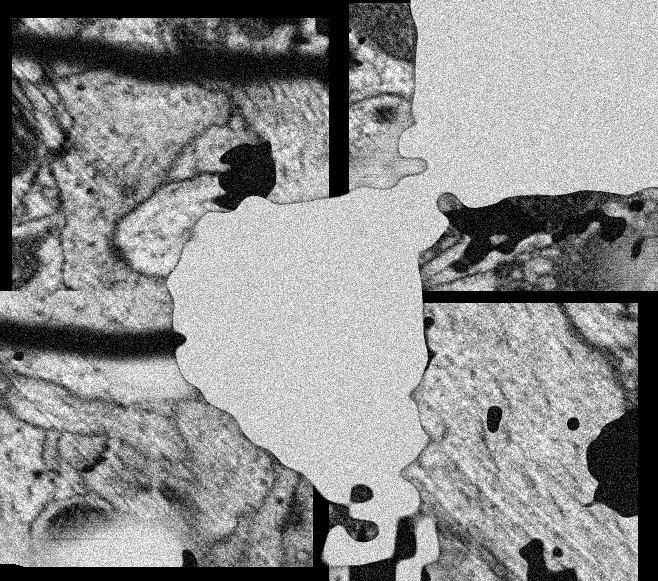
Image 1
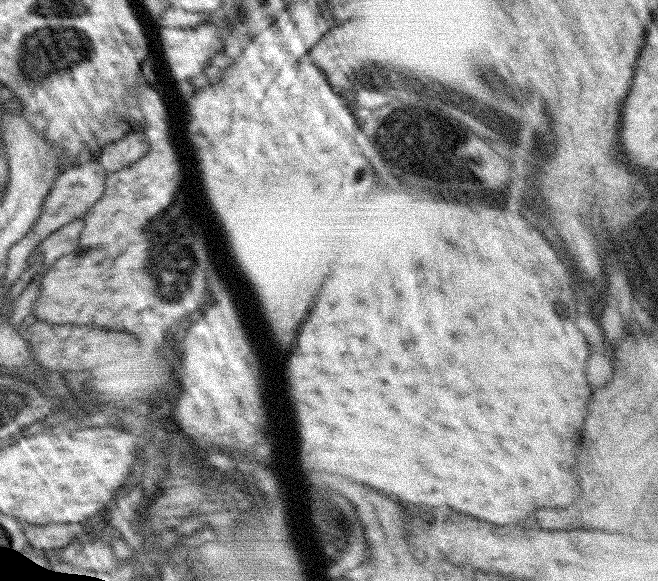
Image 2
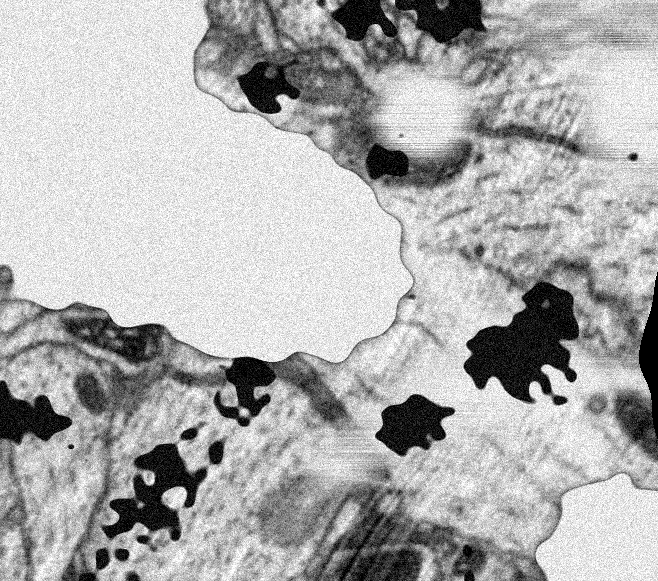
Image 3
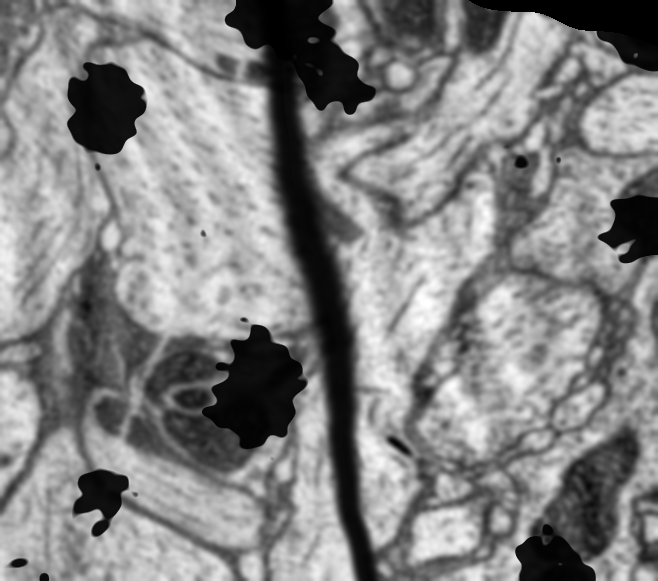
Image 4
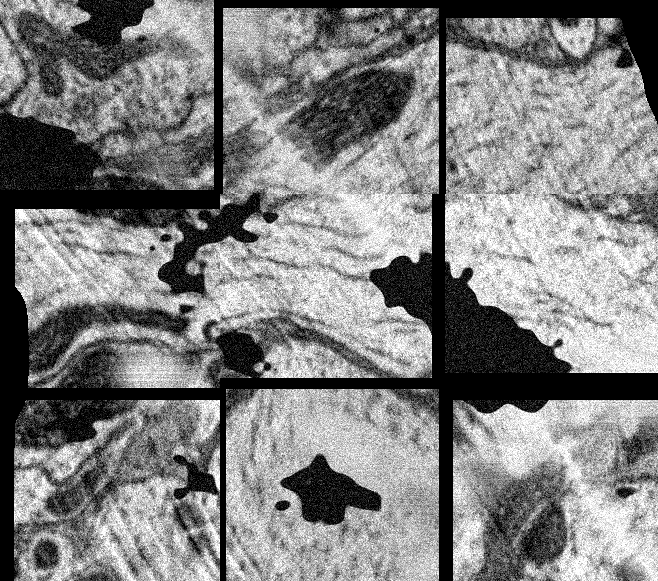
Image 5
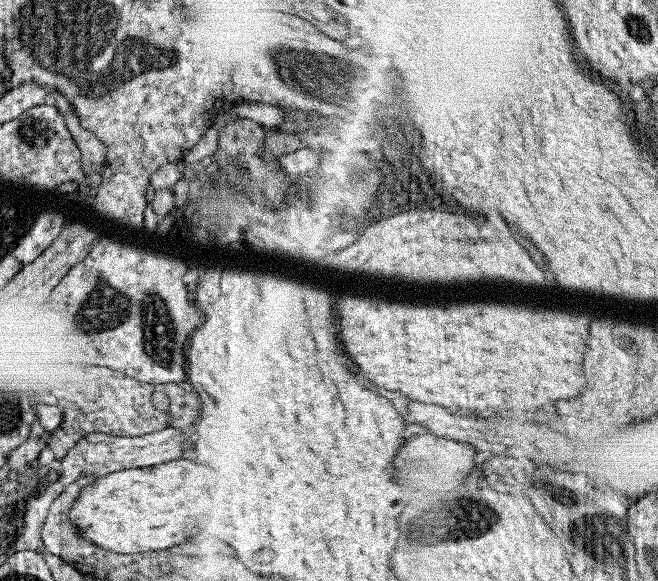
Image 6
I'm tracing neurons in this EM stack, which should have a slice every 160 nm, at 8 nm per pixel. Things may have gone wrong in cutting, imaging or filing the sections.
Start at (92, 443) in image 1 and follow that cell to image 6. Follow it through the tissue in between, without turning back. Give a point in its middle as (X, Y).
(427, 462)

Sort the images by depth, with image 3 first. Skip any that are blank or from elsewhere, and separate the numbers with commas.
3, 5, 4, 2, 6, 1

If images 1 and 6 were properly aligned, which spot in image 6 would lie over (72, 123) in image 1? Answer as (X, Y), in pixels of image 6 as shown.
(61, 408)

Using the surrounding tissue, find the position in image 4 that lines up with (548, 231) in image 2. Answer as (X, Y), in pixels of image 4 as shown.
(130, 331)

